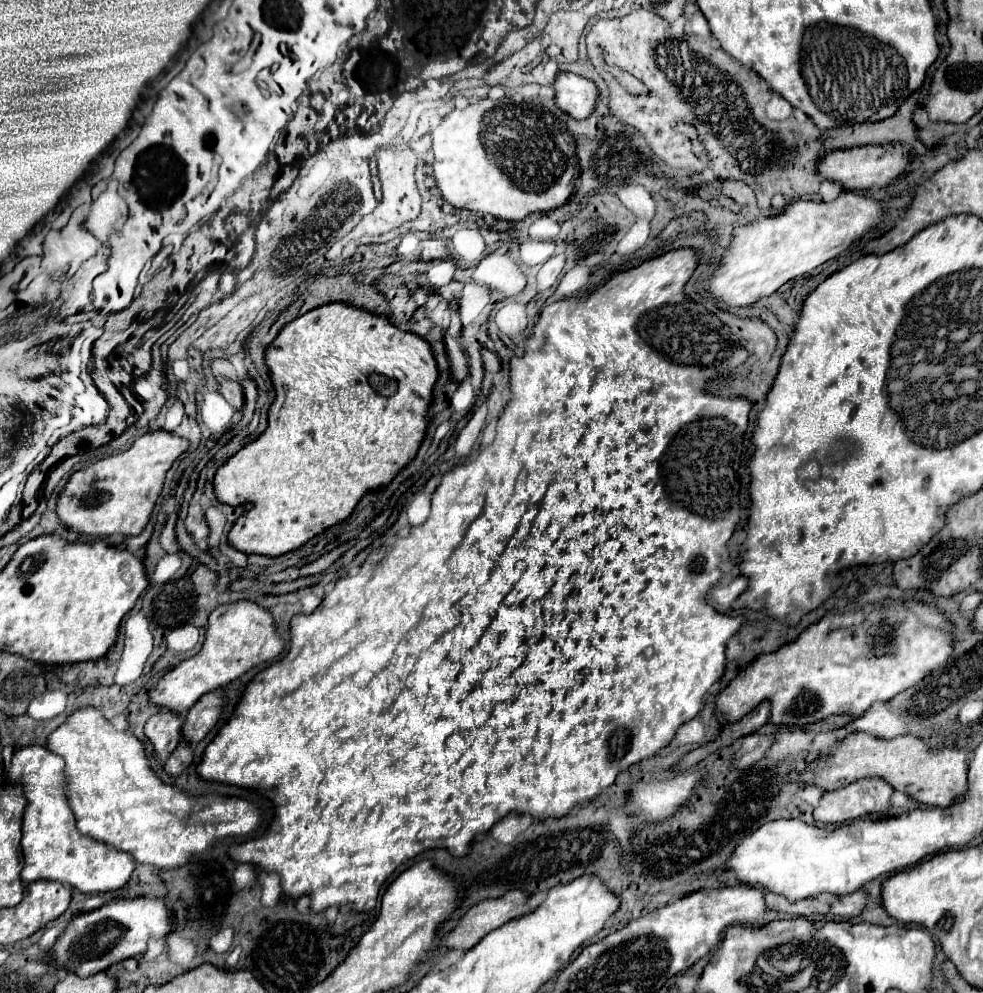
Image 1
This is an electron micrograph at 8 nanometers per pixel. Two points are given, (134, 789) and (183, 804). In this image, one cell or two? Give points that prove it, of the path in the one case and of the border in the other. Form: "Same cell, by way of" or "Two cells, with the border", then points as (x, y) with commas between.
Same cell, by way of (148, 795), (175, 807)

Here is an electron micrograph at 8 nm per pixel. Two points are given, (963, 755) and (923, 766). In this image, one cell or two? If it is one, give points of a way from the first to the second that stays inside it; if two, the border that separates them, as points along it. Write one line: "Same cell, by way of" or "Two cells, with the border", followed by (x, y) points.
Same cell, by way of (943, 766)

